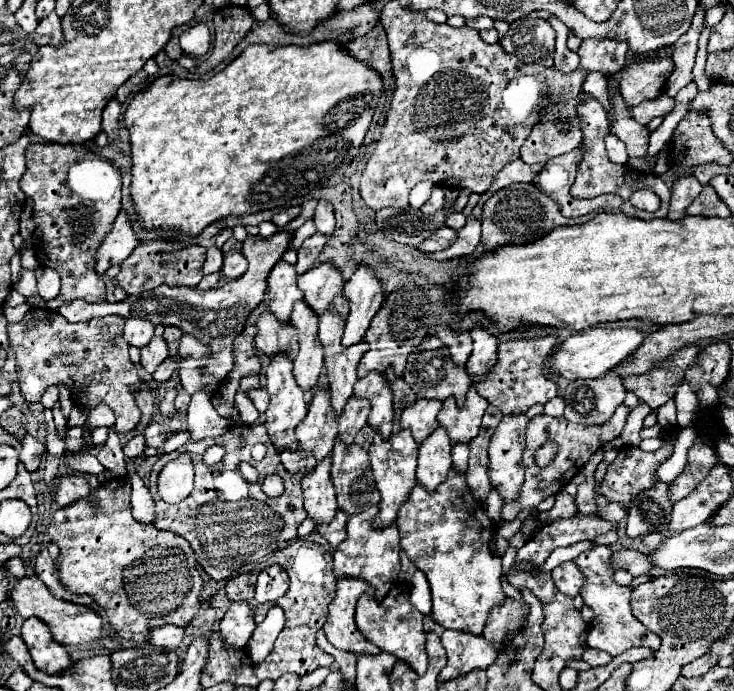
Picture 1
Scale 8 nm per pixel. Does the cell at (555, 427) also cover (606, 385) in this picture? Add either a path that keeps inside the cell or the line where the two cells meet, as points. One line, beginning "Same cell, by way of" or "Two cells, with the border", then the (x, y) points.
Two cells, with the border (563, 415), (569, 422), (601, 425), (606, 424), (615, 413), (615, 410), (623, 404)

